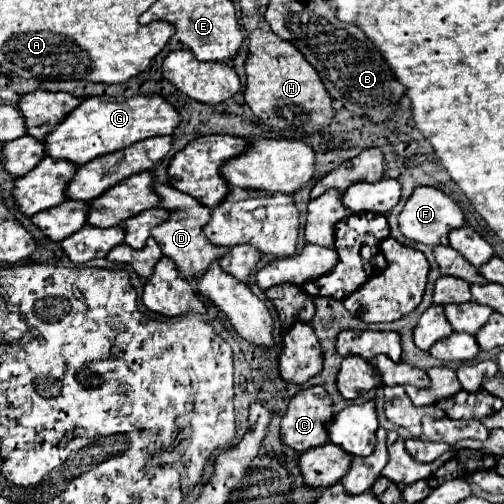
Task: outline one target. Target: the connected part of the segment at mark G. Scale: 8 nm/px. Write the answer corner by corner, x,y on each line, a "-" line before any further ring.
135,95
135,97
85,97
77,109
73,109
55,131
45,139
45,151
53,159
69,159
77,165
85,165
95,157
125,149
133,143
155,135
171,135
181,123
179,111
161,95

